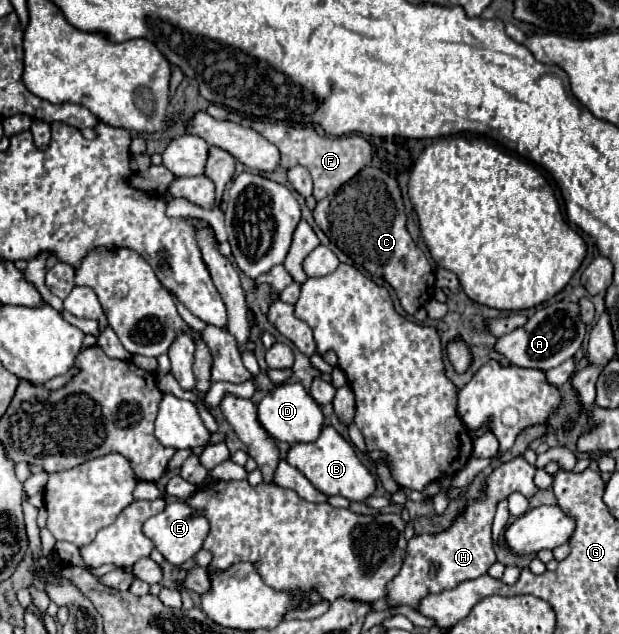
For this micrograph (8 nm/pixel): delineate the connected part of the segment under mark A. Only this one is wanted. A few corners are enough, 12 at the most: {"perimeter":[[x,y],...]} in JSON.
{"perimeter":[[576,302],[536,310],[496,350],[520,368],[550,370],[586,336]]}

